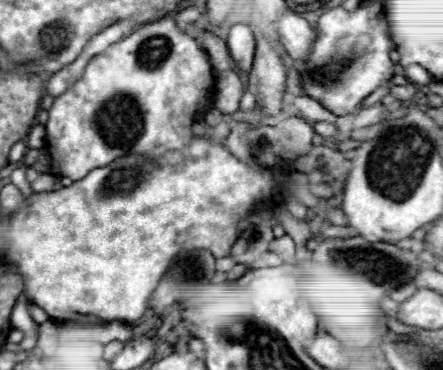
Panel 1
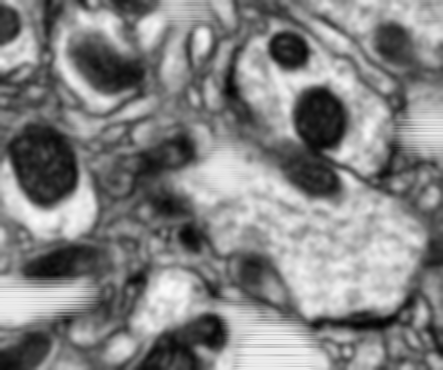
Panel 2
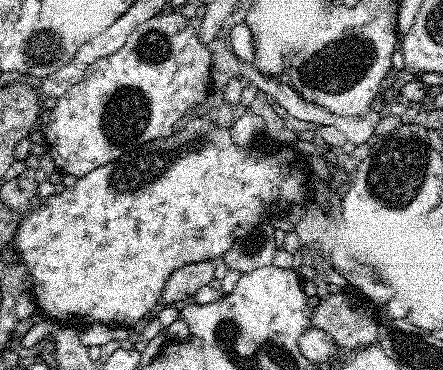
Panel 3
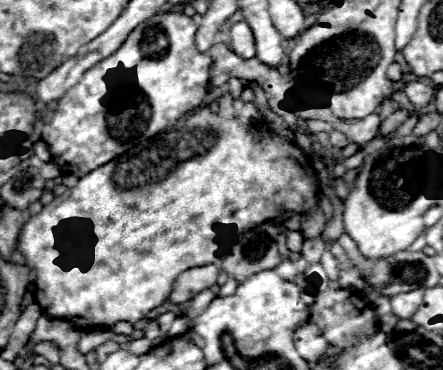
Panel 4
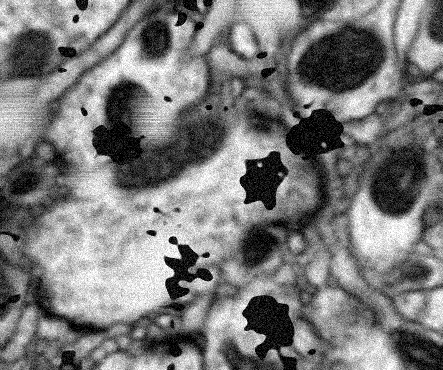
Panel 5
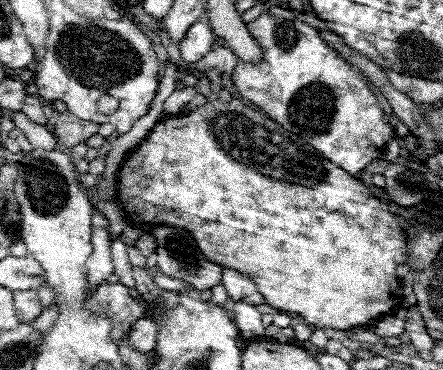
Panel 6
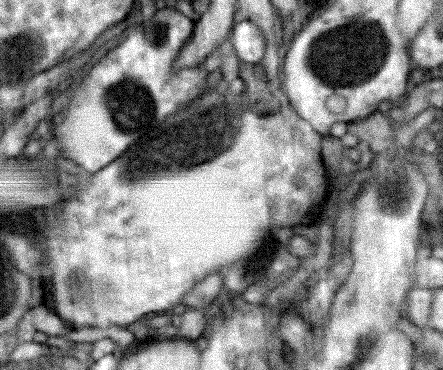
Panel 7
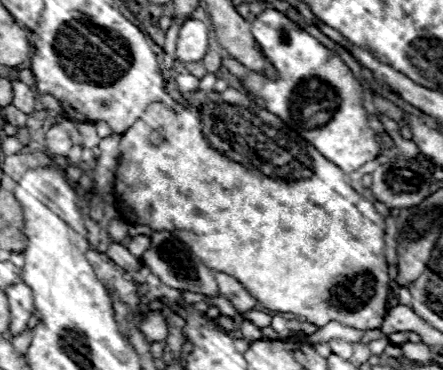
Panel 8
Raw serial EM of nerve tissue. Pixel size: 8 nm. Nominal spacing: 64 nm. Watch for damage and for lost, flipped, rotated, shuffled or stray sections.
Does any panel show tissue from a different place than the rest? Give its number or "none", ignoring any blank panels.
none

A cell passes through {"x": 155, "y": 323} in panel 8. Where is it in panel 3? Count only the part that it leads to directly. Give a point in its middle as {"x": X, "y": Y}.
{"x": 315, "y": 345}

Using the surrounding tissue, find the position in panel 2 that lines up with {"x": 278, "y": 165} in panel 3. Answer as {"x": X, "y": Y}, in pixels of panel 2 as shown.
{"x": 164, "y": 165}

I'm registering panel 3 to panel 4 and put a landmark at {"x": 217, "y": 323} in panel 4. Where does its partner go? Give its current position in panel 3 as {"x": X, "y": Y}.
{"x": 217, "y": 323}

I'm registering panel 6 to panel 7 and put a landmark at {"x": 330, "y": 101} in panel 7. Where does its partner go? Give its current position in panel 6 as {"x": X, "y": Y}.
{"x": 112, "y": 101}

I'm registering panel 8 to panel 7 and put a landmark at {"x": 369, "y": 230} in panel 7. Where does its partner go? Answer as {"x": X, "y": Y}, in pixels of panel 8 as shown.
{"x": 73, "y": 230}

